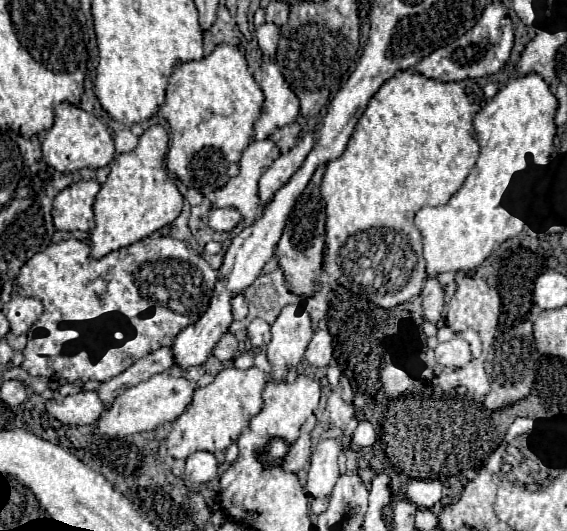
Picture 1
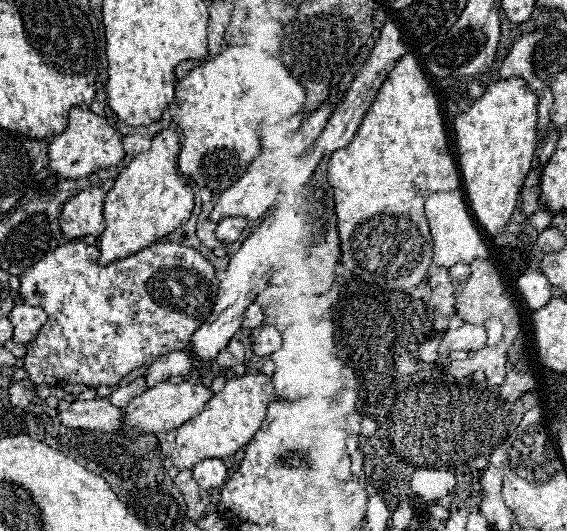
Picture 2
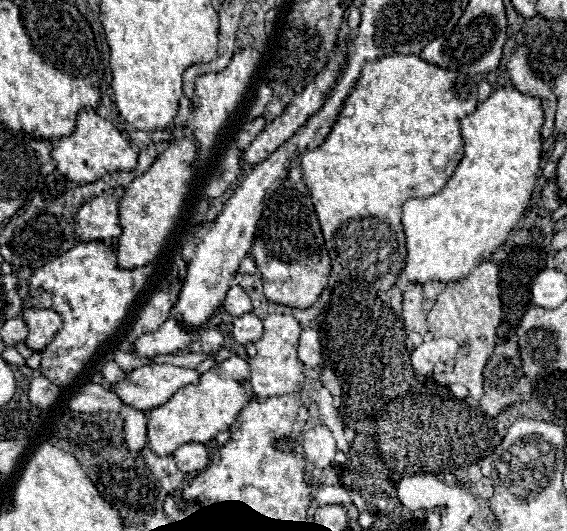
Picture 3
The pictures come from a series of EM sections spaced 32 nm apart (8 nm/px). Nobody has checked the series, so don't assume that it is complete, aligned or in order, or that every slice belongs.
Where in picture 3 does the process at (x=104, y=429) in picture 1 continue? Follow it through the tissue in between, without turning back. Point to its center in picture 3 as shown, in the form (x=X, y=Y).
(x=149, y=386)

